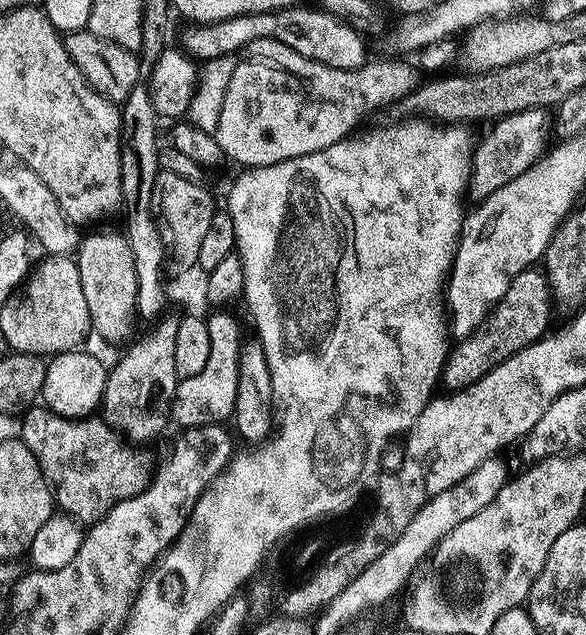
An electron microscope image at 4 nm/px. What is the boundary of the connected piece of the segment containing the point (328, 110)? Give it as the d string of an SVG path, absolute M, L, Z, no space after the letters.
M272 38L253 40L236 54L210 59L204 65L207 67L198 71L189 121L201 128L201 132L209 132L209 136L221 144L224 155L230 161L232 158L240 162L243 168L268 166L281 160L293 160L297 156L309 156L309 152L321 152L329 148L329 144L337 144L356 133L357 127L363 124L358 122L365 121L374 110L391 106L394 102L402 103L419 89L421 70L414 61L386 57L380 62L368 60L355 70L329 68L317 60L301 56L301 52L293 52L293 48Z

